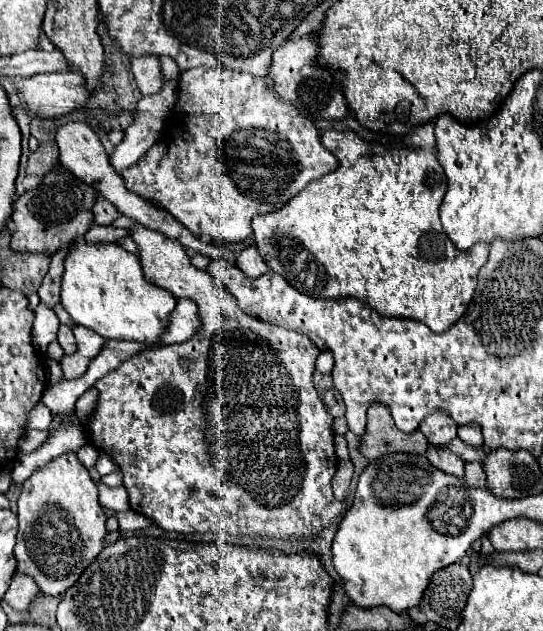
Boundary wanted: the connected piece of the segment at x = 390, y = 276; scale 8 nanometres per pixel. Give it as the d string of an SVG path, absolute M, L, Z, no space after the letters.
M350 129L322 133L322 145L338 157L338 169L310 181L282 209L254 217L256 247L268 267L304 295L316 299L354 297L384 317L422 321L434 333L450 329L466 313L474 297L478 273L488 257L488 245L480 243L470 251L458 251L442 231L438 207L448 187L436 153L412 147L386 149L368 145Z

